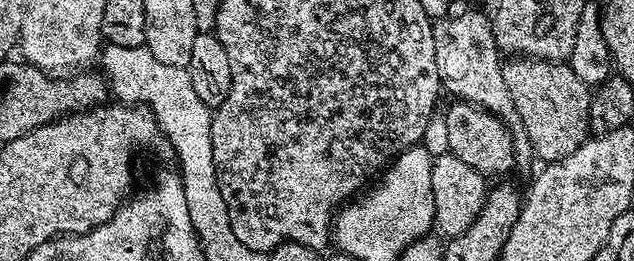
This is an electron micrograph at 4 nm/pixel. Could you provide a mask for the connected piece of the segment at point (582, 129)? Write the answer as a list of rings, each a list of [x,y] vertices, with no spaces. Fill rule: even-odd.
[[[509,59],[504,62],[503,79],[521,120],[520,128],[529,136],[536,160],[552,163],[571,155],[590,136],[591,87],[573,74],[568,63],[536,59]]]

